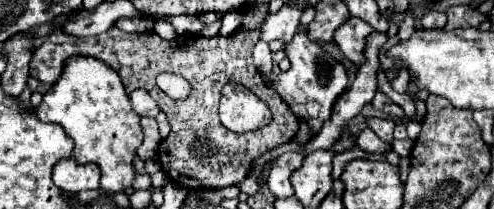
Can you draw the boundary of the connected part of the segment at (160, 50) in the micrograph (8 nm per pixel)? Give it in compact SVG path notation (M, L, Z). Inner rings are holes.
M59 16L55 20L55 32L33 52L33 58L29 62L29 74L41 82L53 84L65 64L65 58L71 54L89 54L107 66L111 66L123 80L125 90L137 90L145 88L159 108L167 114L167 120L171 124L171 134L161 144L159 162L163 170L169 174L169 178L185 186L189 190L203 188L225 188L235 186L247 176L247 168L251 168L251 160L259 158L261 154L285 144L285 140L291 140L299 132L299 120L291 114L283 98L271 88L265 86L265 80L261 72L255 68L251 50L255 42L259 40L259 30L239 30L233 36L215 36L215 38L203 38L203 36L177 36L175 40L163 40L155 32L143 32L133 38L127 38L127 34L119 28L111 28L105 34L99 36L67 36L59 26L69 16ZM161 72L171 72L183 76L191 84L191 94L183 102L173 102L169 96L165 96L157 84L155 78ZM227 82L245 86L247 90L263 90L263 96L269 96L269 110L273 114L273 120L263 126L263 130L247 132L247 134L235 134L231 130L221 128L219 124L219 98L221 90ZM211 154L209 158L205 158ZM205 166L205 168L203 168Z

